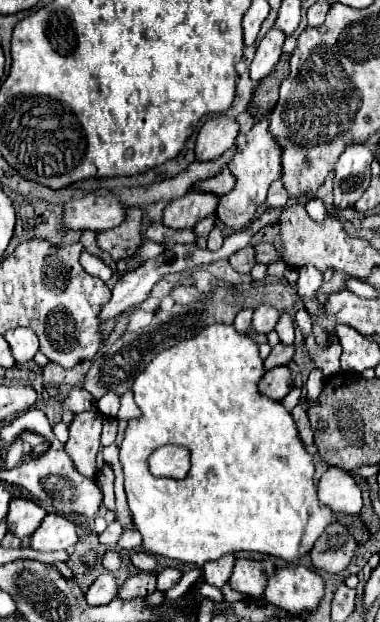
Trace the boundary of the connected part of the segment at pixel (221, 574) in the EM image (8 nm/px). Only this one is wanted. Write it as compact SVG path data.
M224 555L216 561L204 563L204 567L202 567L204 581L210 583L210 585L216 585L216 587L228 585L228 579L230 579L232 569L234 569L234 561L236 561L234 555Z

